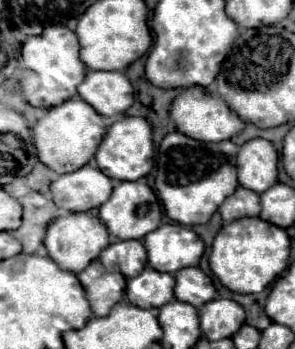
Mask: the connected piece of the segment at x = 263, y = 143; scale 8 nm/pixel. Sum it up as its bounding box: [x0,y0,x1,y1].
[237,139,277,193]

